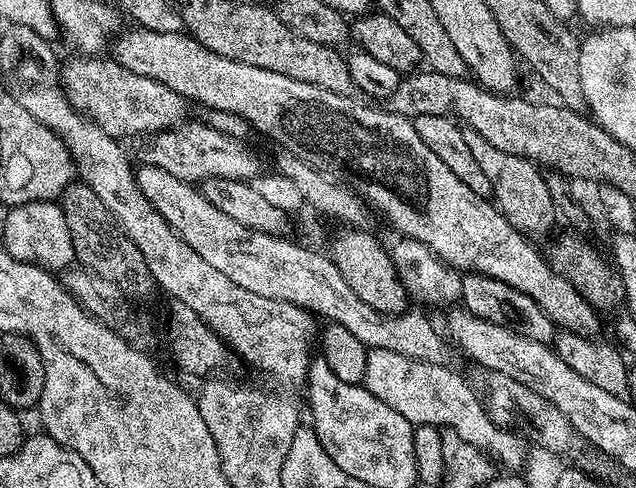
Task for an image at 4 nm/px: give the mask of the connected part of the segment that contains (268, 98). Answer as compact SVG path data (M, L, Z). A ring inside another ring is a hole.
M136 26L130 27L130 29L126 36L118 35L111 44L112 59L117 60L119 66L127 66L127 70L131 70L135 74L143 74L143 78L155 78L155 82L163 82L163 86L175 90L175 94L179 94L187 102L193 103L194 100L197 104L203 104L204 109L214 108L231 114L239 114L239 118L246 120L254 133L262 132L263 135L270 136L277 143L275 145L297 155L303 162L309 163L318 170L329 172L330 175L344 181L349 188L353 189L367 203L378 217L381 215L398 232L396 234L398 237L423 242L444 264L449 264L462 274L466 272L487 274L491 278L499 278L499 282L507 282L507 286L515 286L515 290L523 290L523 294L527 294L527 298L535 298L539 310L543 310L543 314L547 314L547 318L551 318L551 322L557 325L558 329L592 337L596 337L600 333L597 331L601 328L602 317L597 309L590 306L587 298L583 298L583 294L579 294L575 290L575 286L571 286L571 282L567 282L567 278L563 278L553 269L542 253L541 256L537 253L537 248L533 245L536 243L530 237L523 235L519 230L515 230L515 226L511 226L511 222L507 222L504 214L490 203L486 197L476 196L462 180L455 178L455 174L451 174L451 170L447 170L447 166L443 166L443 161L428 148L427 142L423 142L423 138L419 138L410 117L400 116L386 110L384 107L381 107L382 109L368 108L365 104L356 104L356 99L340 96L331 90L323 90L319 86L311 86L307 82L295 82L295 78L287 78L287 74L275 74L275 70L263 70L263 66L247 66L247 62L235 62L231 58L223 58L223 54L215 54L211 50L207 50L207 46L203 46L194 36L188 35L184 31L156 32L155 30L147 30Z

